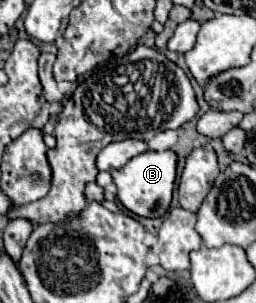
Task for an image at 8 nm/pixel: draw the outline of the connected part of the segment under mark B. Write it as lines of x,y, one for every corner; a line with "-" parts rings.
145,151
133,157
127,165
113,171
113,183
117,185
117,199
121,205
139,217
163,217
171,203
171,191
175,183
177,155
173,151

